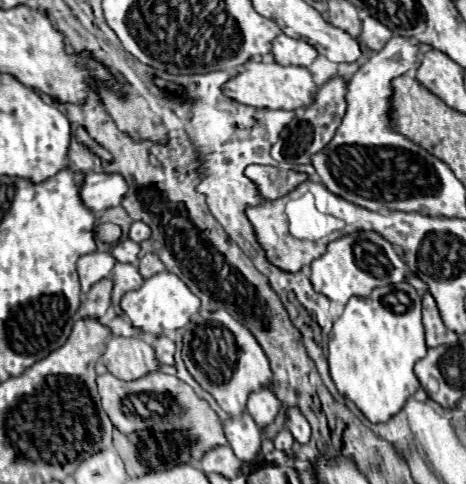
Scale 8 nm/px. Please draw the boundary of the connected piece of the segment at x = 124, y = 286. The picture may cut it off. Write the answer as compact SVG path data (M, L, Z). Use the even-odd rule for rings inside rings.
M116 263L112 269L112 281L114 281L114 293L112 293L112 307L116 311L116 315L120 313L120 297L128 291L136 291L140 289L140 285L144 283L142 275L138 273L138 269L134 265L124 265L124 263Z

